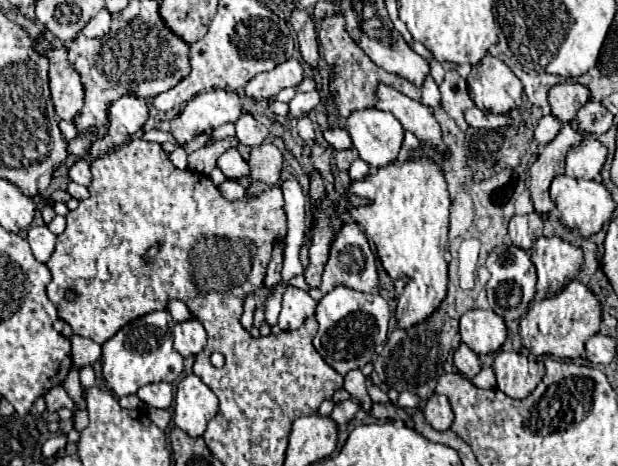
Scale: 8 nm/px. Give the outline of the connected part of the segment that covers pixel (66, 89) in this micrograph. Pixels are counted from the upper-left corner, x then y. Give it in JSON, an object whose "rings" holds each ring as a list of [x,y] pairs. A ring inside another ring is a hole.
{"rings":[[[66,47],[44,51],[44,57],[48,57],[50,61],[48,77],[50,77],[50,93],[56,115],[72,123],[78,109],[82,109],[82,83],[78,73],[70,69],[66,55],[68,55]]]}

